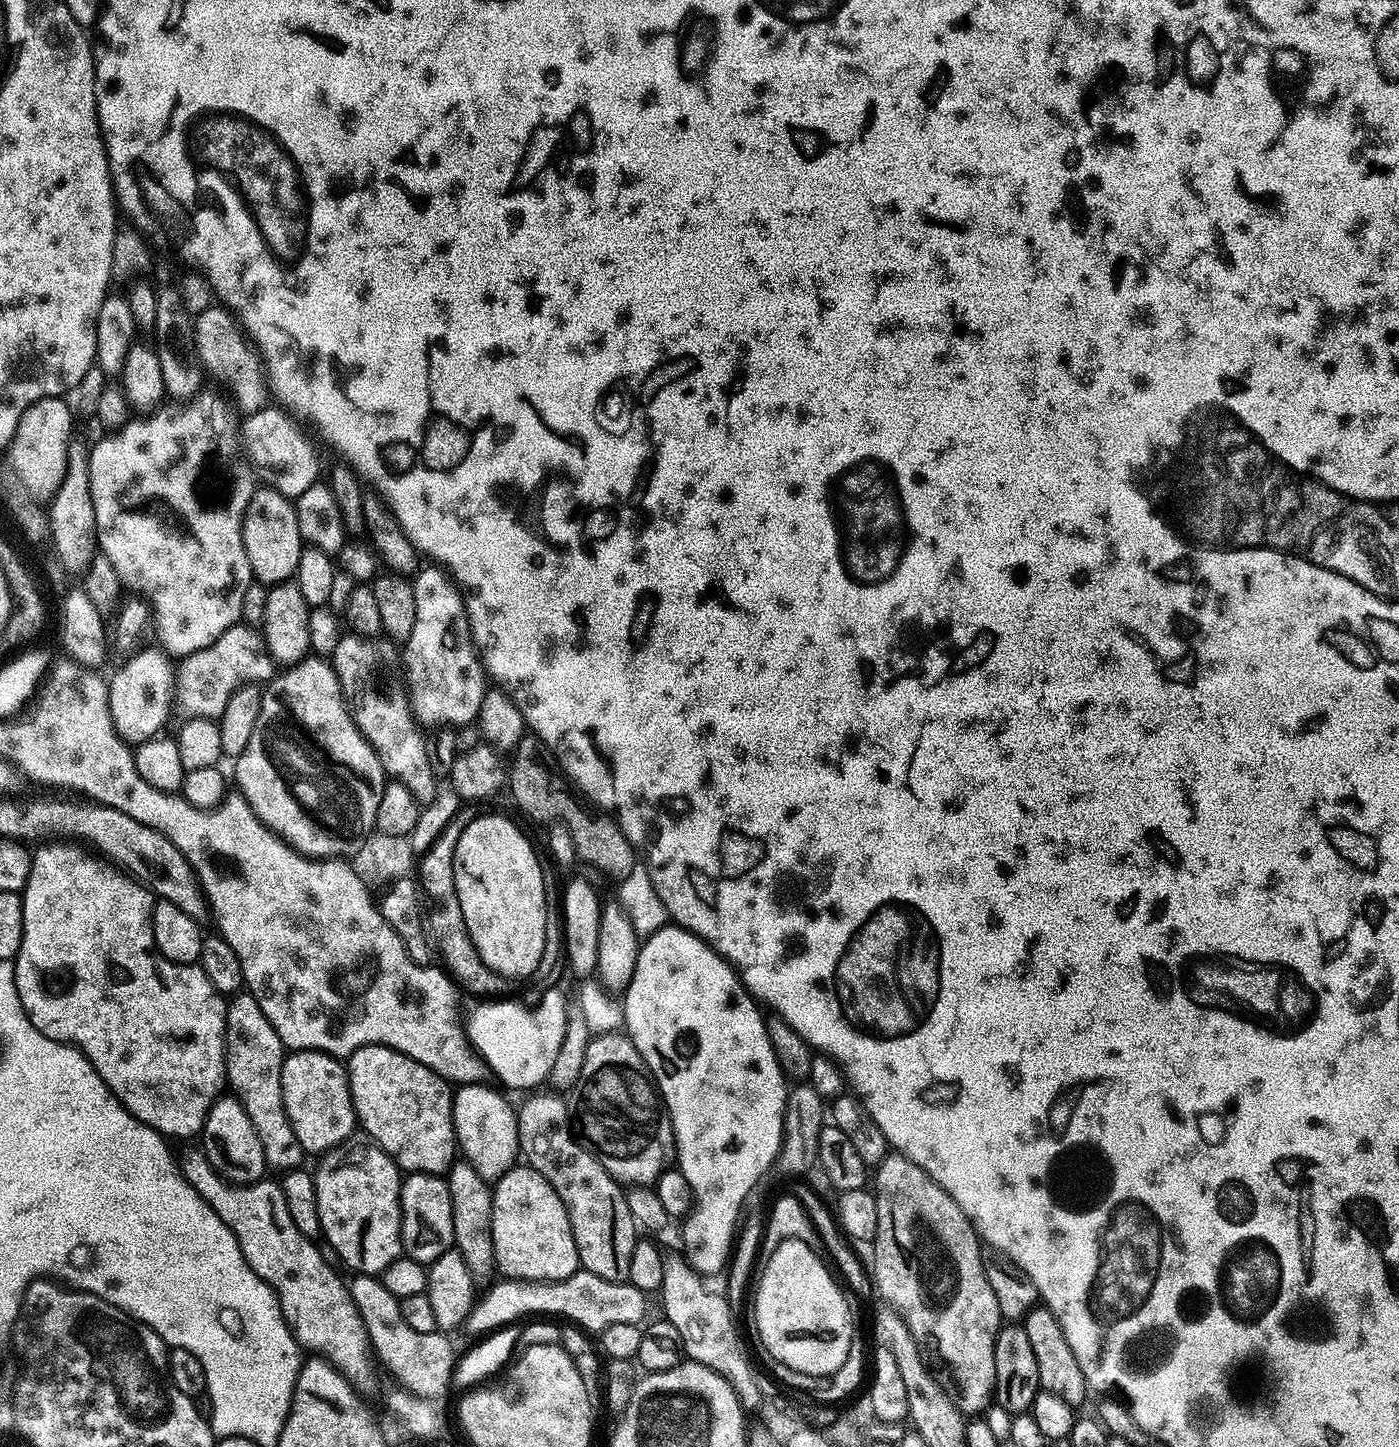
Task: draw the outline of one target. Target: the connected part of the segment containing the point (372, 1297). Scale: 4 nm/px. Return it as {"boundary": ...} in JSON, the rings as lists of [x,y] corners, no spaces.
{"boundary":[[[356,1274],[348,1284],[348,1293],[352,1296],[354,1306],[366,1326],[368,1343],[375,1359],[393,1376],[391,1378],[399,1387],[425,1399],[446,1397],[448,1388],[453,1387],[452,1371],[456,1368],[458,1352],[452,1349],[452,1344],[445,1333],[437,1330],[430,1334],[422,1334],[413,1330],[404,1319],[397,1296],[386,1290],[383,1279],[375,1276]]]}

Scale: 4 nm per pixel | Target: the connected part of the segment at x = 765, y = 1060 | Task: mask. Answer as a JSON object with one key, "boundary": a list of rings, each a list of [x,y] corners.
{"boundary":[[[665,926],[641,943],[638,966],[634,966],[634,978],[630,978],[630,986],[622,994],[622,1007],[626,1034],[634,1042],[638,1054],[642,1054],[646,1066],[652,1072],[660,1099],[664,1101],[664,1107],[668,1109],[668,1116],[672,1119],[672,1129],[676,1135],[675,1163],[678,1165],[678,1171],[684,1175],[686,1182],[692,1187],[694,1195],[696,1240],[686,1241],[682,1246],[682,1252],[694,1271],[701,1274],[720,1271],[723,1273],[733,1253],[734,1237],[737,1235],[738,1221],[742,1216],[740,1207],[743,1206],[744,1199],[751,1194],[752,1187],[767,1174],[768,1167],[777,1163],[780,1146],[784,1142],[784,1111],[790,1088],[786,1083],[786,1077],[779,1068],[778,1060],[774,1056],[774,1048],[767,1036],[765,1013],[762,1011],[761,1005],[752,999],[744,983],[736,975],[735,968],[724,957],[718,955],[706,941],[679,926]]]}

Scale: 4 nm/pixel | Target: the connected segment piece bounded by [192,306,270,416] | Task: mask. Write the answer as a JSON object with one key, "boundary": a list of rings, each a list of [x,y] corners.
{"boundary":[[[209,306],[209,308],[207,308],[207,310],[204,312],[195,313],[194,323],[192,324],[192,339],[196,342],[196,358],[200,362],[201,369],[203,369],[203,371],[207,373],[207,375],[211,377],[211,379],[213,376],[213,378],[216,379],[222,387],[228,388],[230,391],[232,391],[233,401],[231,400],[231,403],[234,405],[234,408],[234,403],[236,403],[236,408],[238,411],[240,411],[240,414],[249,416],[250,414],[254,414],[258,410],[262,410],[264,407],[266,407],[270,400],[270,393],[266,385],[266,373],[262,367],[262,362],[257,356],[257,353],[253,350],[253,347],[249,344],[249,341],[245,338],[245,335],[242,333],[242,330],[238,325],[236,318],[232,315],[231,312],[228,311],[227,308],[223,306]]]}

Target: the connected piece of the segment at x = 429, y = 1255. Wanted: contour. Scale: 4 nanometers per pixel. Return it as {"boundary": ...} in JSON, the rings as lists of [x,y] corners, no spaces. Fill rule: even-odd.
{"boundary":[[[409,1172],[400,1182],[400,1217],[402,1218],[403,1255],[414,1262],[430,1265],[442,1254],[453,1251],[454,1206],[450,1202],[450,1186],[443,1175]]]}

